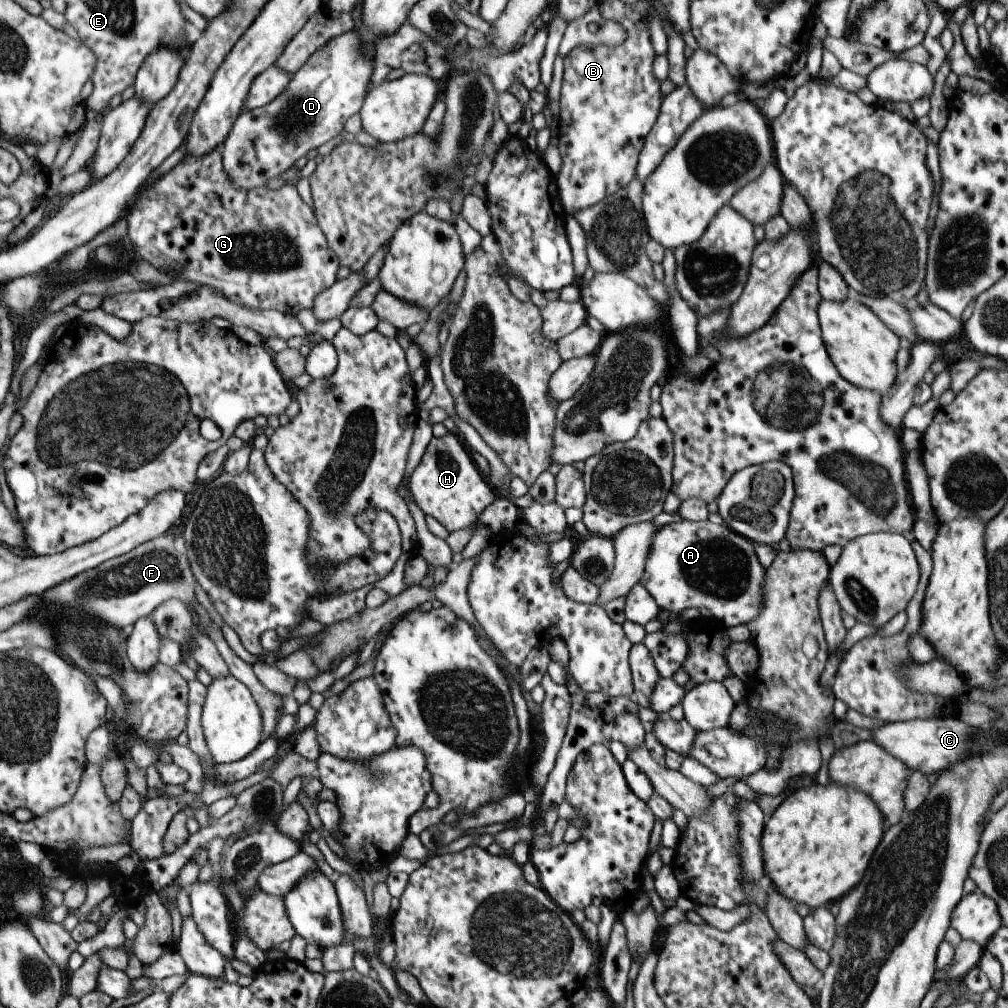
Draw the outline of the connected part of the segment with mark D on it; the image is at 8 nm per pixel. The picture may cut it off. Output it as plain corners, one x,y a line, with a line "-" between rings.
355,28
330,38
321,48
311,53
299,70
289,76
289,82
281,94
265,106
245,110
235,117
222,142
223,152
220,154
226,178
245,190
261,186
269,178
295,166
295,162
309,150
315,150
337,136
343,130
347,118
357,114
361,108
373,71
373,56
362,49
362,42

